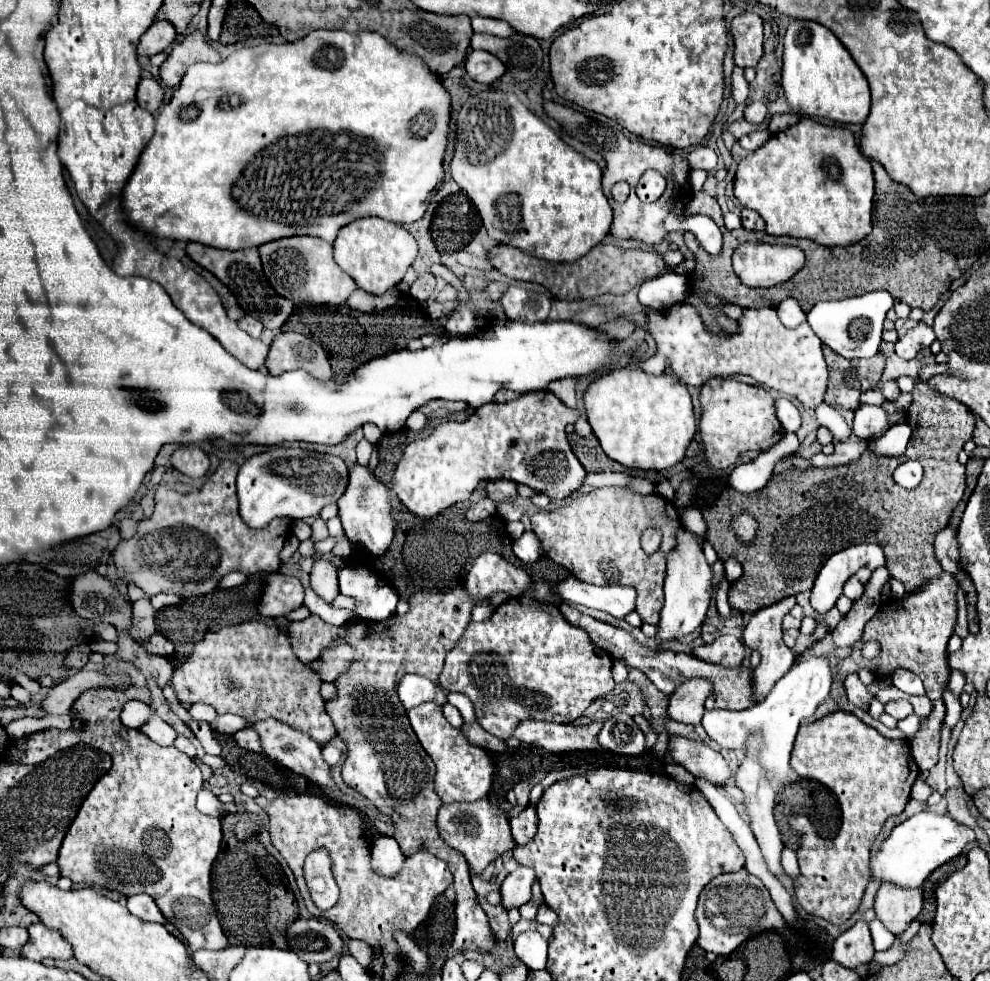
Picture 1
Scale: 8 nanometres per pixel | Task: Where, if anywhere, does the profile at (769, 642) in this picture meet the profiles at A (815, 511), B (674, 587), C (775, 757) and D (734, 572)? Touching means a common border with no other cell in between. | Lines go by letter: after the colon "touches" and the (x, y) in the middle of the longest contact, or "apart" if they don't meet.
A: touches (772, 603)
B: apart
C: touches (774, 685)
D: apart

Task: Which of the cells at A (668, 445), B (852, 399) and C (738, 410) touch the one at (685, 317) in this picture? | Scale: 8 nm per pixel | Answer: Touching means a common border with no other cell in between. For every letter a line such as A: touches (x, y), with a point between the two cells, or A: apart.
A: touches (678, 378)
B: touches (826, 366)
C: touches (709, 378)

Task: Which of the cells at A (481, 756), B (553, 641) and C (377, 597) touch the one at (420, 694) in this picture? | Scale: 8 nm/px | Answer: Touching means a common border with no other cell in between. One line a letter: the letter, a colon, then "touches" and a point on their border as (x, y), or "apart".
A: touches (426, 702)
B: touches (441, 687)
C: apart

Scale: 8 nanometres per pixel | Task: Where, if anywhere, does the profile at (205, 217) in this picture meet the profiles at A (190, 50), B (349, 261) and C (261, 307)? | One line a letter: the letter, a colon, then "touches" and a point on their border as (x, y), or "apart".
A: touches (198, 62)
B: touches (366, 216)
C: touches (221, 248)

